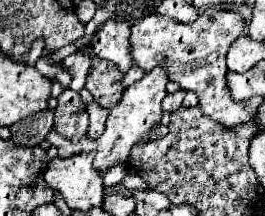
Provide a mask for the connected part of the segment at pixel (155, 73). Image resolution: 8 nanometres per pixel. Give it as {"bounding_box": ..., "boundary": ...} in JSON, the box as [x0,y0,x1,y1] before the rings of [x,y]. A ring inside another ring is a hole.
{"bounding_box":[47,67,167,173],"boundary":[[[155,67],[147,77],[135,81],[131,87],[127,87],[123,91],[123,97],[121,101],[117,103],[117,107],[113,107],[109,111],[109,117],[107,117],[107,123],[105,123],[105,131],[101,137],[97,139],[90,139],[87,135],[79,140],[77,144],[71,143],[69,139],[57,135],[55,131],[51,131],[47,135],[47,141],[57,149],[59,157],[69,157],[73,153],[91,153],[93,155],[93,167],[101,173],[105,173],[109,167],[113,165],[125,165],[129,161],[129,151],[135,143],[139,143],[141,139],[149,137],[149,131],[155,123],[161,121],[161,101],[163,97],[167,95],[167,73],[165,73],[165,67]]]}

